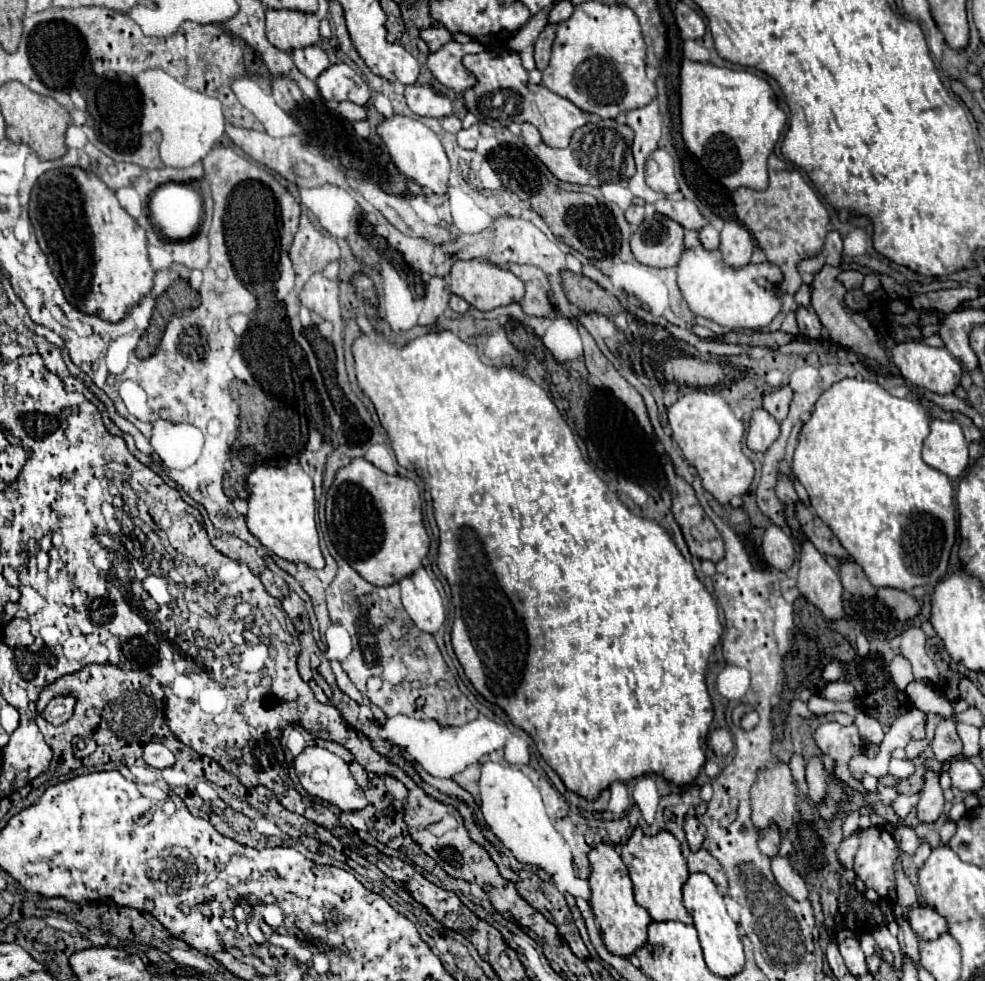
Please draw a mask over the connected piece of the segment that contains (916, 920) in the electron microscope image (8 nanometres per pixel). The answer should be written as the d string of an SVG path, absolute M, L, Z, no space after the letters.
M921 905L911 907L909 923L913 925L913 931L917 933L919 939L933 939L947 931L947 923L937 911Z

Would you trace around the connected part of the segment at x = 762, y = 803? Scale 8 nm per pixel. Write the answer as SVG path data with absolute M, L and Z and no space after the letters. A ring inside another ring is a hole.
M779 763L773 769L761 771L751 789L753 825L759 831L775 825L781 837L785 837L795 825L795 799L797 787L787 765Z

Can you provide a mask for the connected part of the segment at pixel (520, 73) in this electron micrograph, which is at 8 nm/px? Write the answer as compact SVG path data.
M481 51L477 55L465 55L463 65L477 77L477 85L463 93L463 103L467 111L471 111L481 123L489 123L495 129L505 127L509 123L521 125L529 121L539 129L545 145L565 147L569 145L571 133L591 119L591 115L583 113L571 101L555 95L543 85L531 85L517 53L493 59L487 51Z

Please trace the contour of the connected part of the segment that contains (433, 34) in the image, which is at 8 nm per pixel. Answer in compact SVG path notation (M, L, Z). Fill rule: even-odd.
M437 25L437 27L427 27L427 29L421 29L421 39L427 43L429 51L437 51L441 45L445 45L447 41L459 41L459 43L469 43L471 39L467 35L461 35L461 33L451 33L447 31L445 27Z

